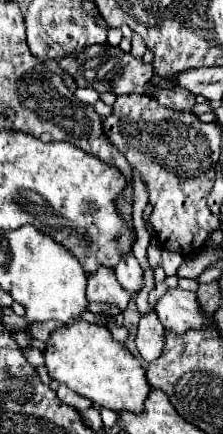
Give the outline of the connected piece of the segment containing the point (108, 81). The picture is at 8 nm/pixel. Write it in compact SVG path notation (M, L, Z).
M93 45L91 47L91 65L79 65L75 57L61 57L57 59L59 67L67 71L77 87L93 87L95 91L115 91L117 95L123 93L149 93L149 81L153 75L151 63L145 65L141 59L133 59L129 53L123 53L119 47L109 45Z

